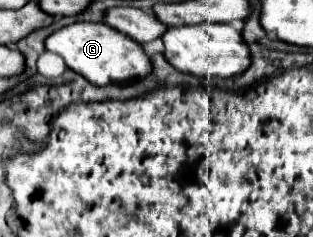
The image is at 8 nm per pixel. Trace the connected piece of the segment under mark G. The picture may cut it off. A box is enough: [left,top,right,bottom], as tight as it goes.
[46,23,152,87]

